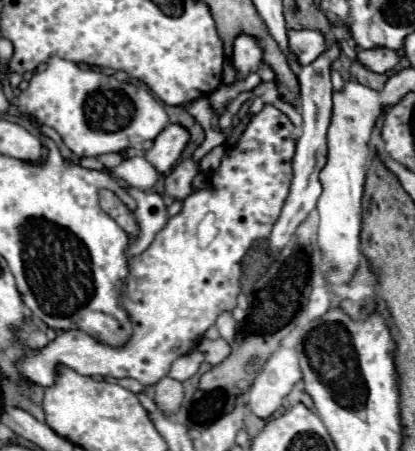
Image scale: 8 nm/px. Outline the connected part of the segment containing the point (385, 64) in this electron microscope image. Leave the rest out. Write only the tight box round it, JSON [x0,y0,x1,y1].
[357,48,399,72]

